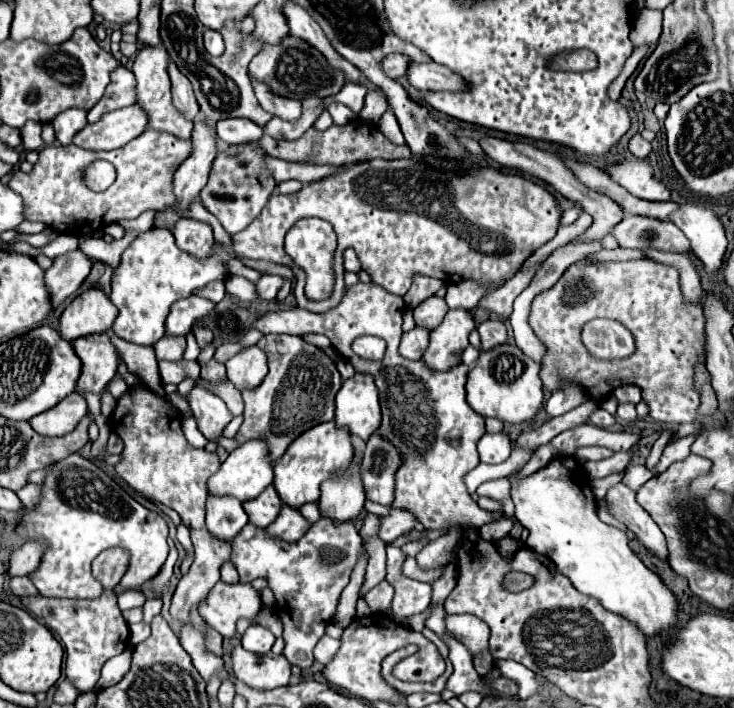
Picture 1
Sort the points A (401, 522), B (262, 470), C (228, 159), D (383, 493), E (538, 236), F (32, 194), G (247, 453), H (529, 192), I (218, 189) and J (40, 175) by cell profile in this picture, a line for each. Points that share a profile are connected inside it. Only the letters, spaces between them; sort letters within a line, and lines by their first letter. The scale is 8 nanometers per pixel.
A
B G
C I
D
E H
F J

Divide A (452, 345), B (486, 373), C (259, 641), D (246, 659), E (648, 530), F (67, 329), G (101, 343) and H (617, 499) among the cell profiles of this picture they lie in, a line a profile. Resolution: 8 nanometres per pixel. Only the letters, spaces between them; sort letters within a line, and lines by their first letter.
A
B
C
D
E H
F
G

